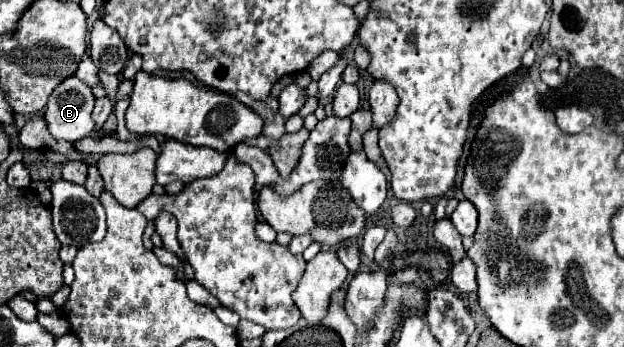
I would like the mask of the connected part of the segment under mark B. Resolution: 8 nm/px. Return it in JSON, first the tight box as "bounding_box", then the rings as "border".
{"bounding_box":[44,76,94,142],"border":[[[76,76],[66,78],[48,98],[44,120],[50,136],[58,142],[76,142],[94,130],[90,112],[94,108],[92,90]]]}

